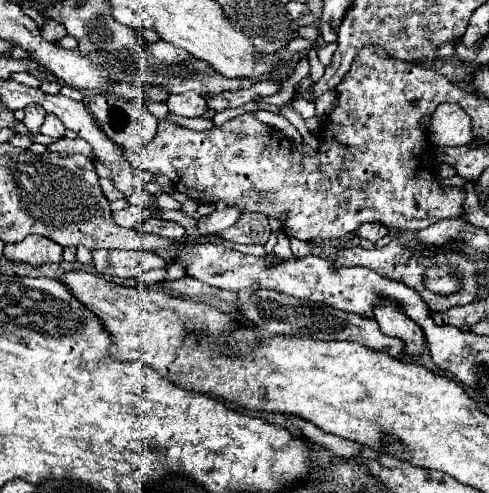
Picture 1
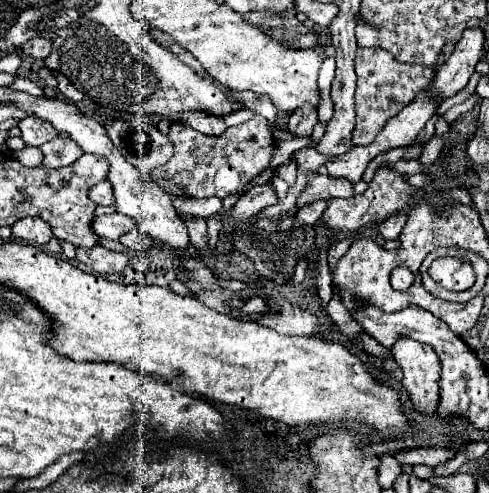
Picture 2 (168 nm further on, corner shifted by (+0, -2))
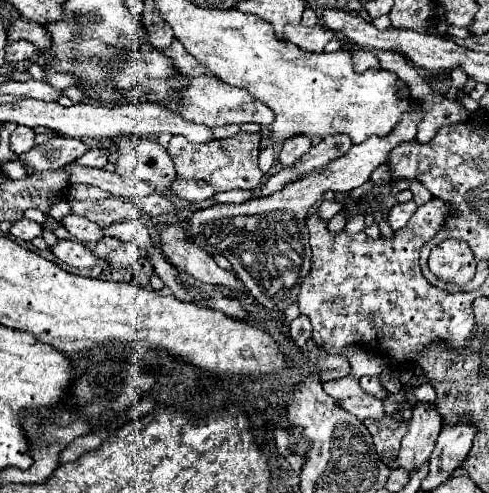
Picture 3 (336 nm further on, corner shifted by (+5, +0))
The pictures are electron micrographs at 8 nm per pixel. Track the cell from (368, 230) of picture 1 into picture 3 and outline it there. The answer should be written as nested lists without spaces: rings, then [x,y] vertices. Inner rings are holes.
[[[409,201],[409,203],[397,203],[391,211],[389,211],[389,225],[393,227],[393,231],[397,229],[403,229],[407,225],[407,221],[413,217],[413,213],[417,211],[417,203],[415,201]]]

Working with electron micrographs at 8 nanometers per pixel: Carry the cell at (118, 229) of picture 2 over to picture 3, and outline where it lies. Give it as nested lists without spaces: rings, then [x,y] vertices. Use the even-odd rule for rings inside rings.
[[[65,215],[61,219],[61,225],[71,233],[73,239],[81,241],[81,243],[97,243],[99,239],[103,239],[103,233],[101,233],[101,225],[95,225],[91,223],[89,219],[85,217],[77,217],[77,215]]]

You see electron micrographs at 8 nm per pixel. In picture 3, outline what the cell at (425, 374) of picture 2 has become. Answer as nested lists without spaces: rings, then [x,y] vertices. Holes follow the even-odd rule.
[[[419,403],[413,407],[413,417],[409,421],[409,431],[401,441],[399,457],[389,465],[389,469],[403,467],[407,473],[417,471],[421,465],[429,463],[435,441],[441,433],[441,417],[435,407]]]

